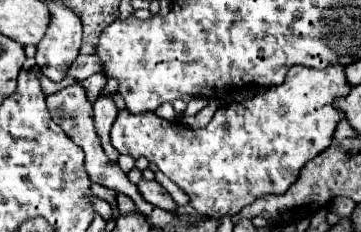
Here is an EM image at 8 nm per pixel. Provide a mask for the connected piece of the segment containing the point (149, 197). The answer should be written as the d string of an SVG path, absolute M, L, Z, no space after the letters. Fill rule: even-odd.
M142 179L138 183L138 191L142 193L142 197L154 205L154 207L160 207L160 209L166 209L166 211L174 211L178 205L174 203L174 199L156 183L156 181L146 181Z

